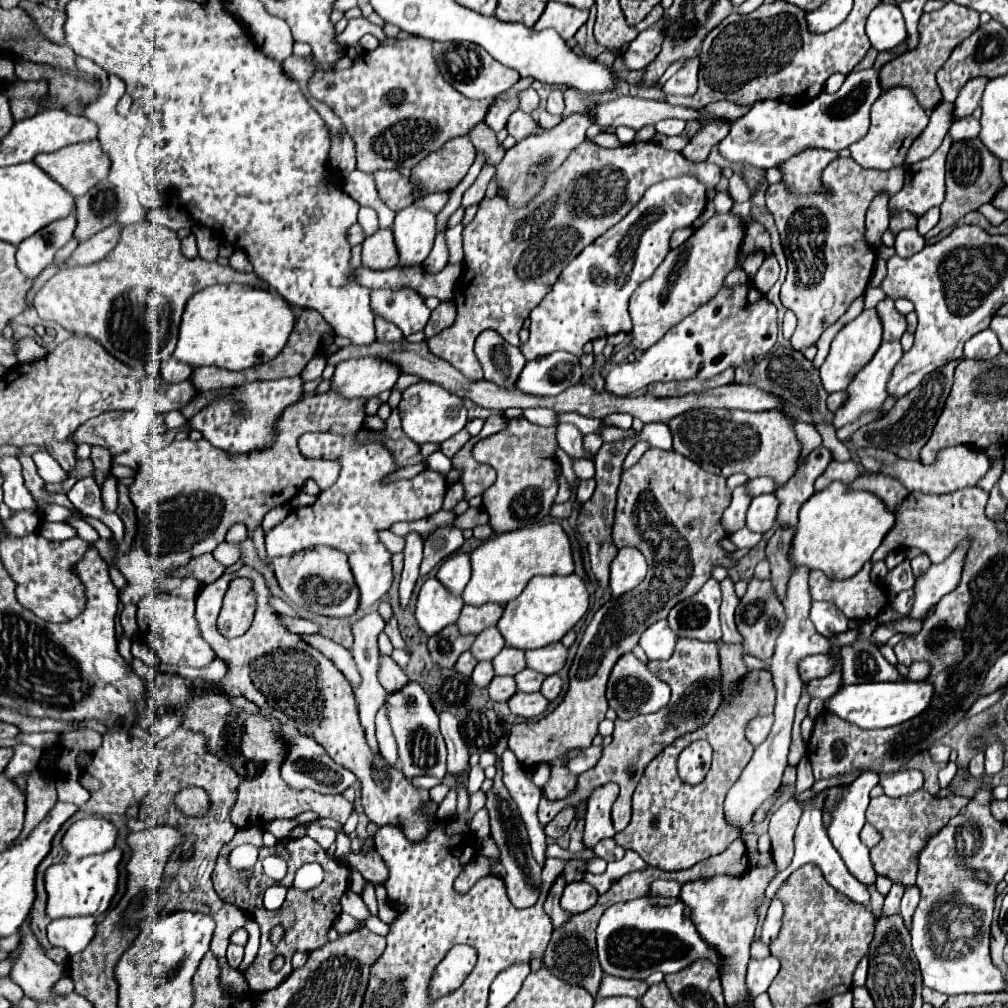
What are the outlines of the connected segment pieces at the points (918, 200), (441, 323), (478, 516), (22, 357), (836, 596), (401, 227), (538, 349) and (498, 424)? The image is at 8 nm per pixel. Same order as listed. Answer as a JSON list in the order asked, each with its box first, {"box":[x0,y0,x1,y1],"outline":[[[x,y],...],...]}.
[{"box":[891,134,953,216],"outline":[[[947,134],[929,158],[907,168],[903,190],[891,196],[891,210],[909,210],[923,216],[929,208],[941,206],[945,198],[945,158],[951,144],[953,140]]]},{"box":[425,300,457,338],"outline":[[[451,300],[441,302],[441,304],[433,310],[433,314],[431,314],[431,320],[429,320],[427,328],[425,328],[425,336],[429,338],[429,336],[439,334],[443,328],[447,328],[447,326],[451,326],[451,324],[455,322],[455,316],[457,316],[455,304],[453,304]]]},{"box":[453,508,489,530],"outline":[[[469,508],[465,514],[461,514],[453,520],[453,526],[459,530],[465,530],[465,528],[475,528],[479,524],[487,524],[487,520],[489,520],[489,516],[483,508]]]},{"box":[17,338,47,362],"outline":[[[23,338],[17,342],[17,358],[19,362],[33,362],[39,360],[41,356],[45,356],[47,350],[43,346],[39,346],[33,338]]]},{"box":[809,562,887,622],"outline":[[[867,562],[859,574],[855,574],[853,578],[847,580],[831,580],[825,574],[821,574],[819,570],[811,570],[809,574],[809,588],[811,588],[811,596],[813,600],[825,600],[825,602],[833,602],[847,618],[851,620],[859,620],[859,622],[867,622],[877,618],[877,614],[883,612],[883,608],[887,606],[887,594],[885,588],[879,584],[873,584],[869,578],[871,572],[871,562]]]},{"box":[395,204,437,266],"outline":[[[411,204],[395,216],[395,244],[399,250],[399,262],[405,266],[419,266],[429,256],[433,240],[437,236],[435,214],[427,208]]]},{"box":[521,176,705,360],"outline":[[[677,176],[653,184],[629,214],[589,244],[553,284],[551,292],[531,312],[531,336],[521,344],[527,360],[541,358],[555,350],[581,356],[583,346],[595,338],[629,332],[629,296],[665,260],[669,238],[677,228],[687,228],[705,208],[705,186],[695,176]]]},{"box":[477,414,509,440],"outline":[[[503,414],[489,416],[489,418],[485,420],[485,424],[483,424],[481,434],[479,434],[477,438],[479,438],[479,440],[483,440],[483,438],[489,438],[491,434],[497,434],[497,430],[503,430],[503,428],[507,426],[507,422],[509,422],[509,418],[505,418]]]}]

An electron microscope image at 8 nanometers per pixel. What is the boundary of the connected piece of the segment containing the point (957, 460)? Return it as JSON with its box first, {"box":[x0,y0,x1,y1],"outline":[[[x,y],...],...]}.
{"box":[867,446,991,494],"outline":[[[955,446],[955,448],[941,450],[937,460],[931,466],[925,466],[925,464],[913,462],[913,460],[901,460],[895,454],[887,454],[887,452],[875,450],[875,448],[867,448],[867,454],[879,458],[883,462],[883,474],[889,474],[889,476],[895,476],[897,480],[901,480],[901,484],[909,492],[919,490],[919,492],[929,492],[929,494],[949,494],[949,492],[955,492],[961,488],[975,486],[991,466],[989,458],[981,450],[973,450],[967,446]]]}

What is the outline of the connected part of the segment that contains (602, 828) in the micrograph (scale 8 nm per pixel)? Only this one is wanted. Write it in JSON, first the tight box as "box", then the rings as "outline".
{"box":[583,784,619,850],"outline":[[[605,784],[591,794],[585,814],[585,832],[583,832],[583,846],[593,850],[593,846],[603,838],[613,838],[615,830],[611,824],[611,806],[617,800],[619,786]]]}

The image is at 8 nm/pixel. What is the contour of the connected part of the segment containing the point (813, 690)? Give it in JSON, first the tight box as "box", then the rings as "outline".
{"box":[807,662,843,700],"outline":[[[839,662],[839,666],[835,666],[835,670],[831,670],[831,674],[827,674],[827,678],[811,680],[807,690],[809,690],[809,694],[811,694],[813,698],[827,700],[827,698],[831,698],[831,694],[835,694],[835,690],[839,690],[839,686],[843,686],[841,662]]]}

